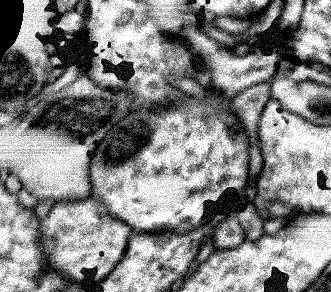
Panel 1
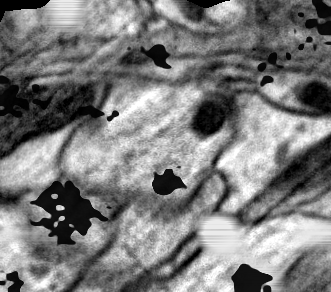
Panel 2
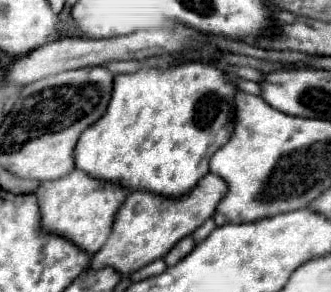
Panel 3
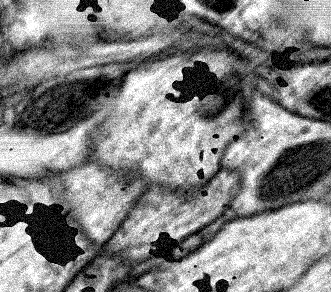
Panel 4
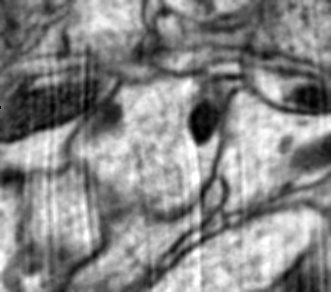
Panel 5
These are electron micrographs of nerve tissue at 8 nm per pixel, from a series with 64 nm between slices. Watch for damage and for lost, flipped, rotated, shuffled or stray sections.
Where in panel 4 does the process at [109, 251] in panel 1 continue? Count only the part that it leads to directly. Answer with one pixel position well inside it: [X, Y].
[102, 197]

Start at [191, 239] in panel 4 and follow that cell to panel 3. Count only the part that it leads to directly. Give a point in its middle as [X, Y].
[184, 246]

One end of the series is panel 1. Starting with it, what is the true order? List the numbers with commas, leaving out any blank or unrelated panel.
1, 5, 2, 3, 4

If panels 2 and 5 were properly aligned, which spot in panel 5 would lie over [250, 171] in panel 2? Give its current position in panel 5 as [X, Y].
[251, 168]

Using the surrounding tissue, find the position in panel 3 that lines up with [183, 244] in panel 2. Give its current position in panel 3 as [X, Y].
[180, 242]

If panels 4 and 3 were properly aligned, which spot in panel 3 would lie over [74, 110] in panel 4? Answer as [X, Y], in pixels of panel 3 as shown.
[66, 110]

